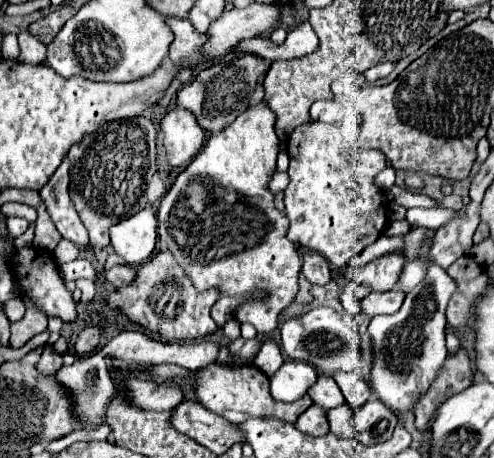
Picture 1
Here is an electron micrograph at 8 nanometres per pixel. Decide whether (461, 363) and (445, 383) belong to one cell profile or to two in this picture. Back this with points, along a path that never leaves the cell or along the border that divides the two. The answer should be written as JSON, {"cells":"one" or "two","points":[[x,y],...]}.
{"cells":"one","points":[[454,374]]}

